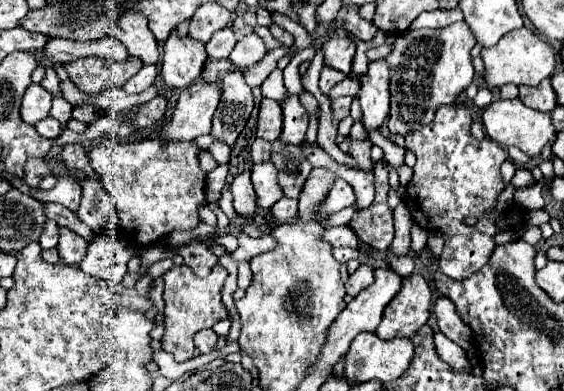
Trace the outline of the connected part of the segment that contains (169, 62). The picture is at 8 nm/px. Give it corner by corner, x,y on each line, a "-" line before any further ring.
173,30
163,46
163,80
173,88
191,86
201,76
205,58
203,42
191,36
179,36
179,32

